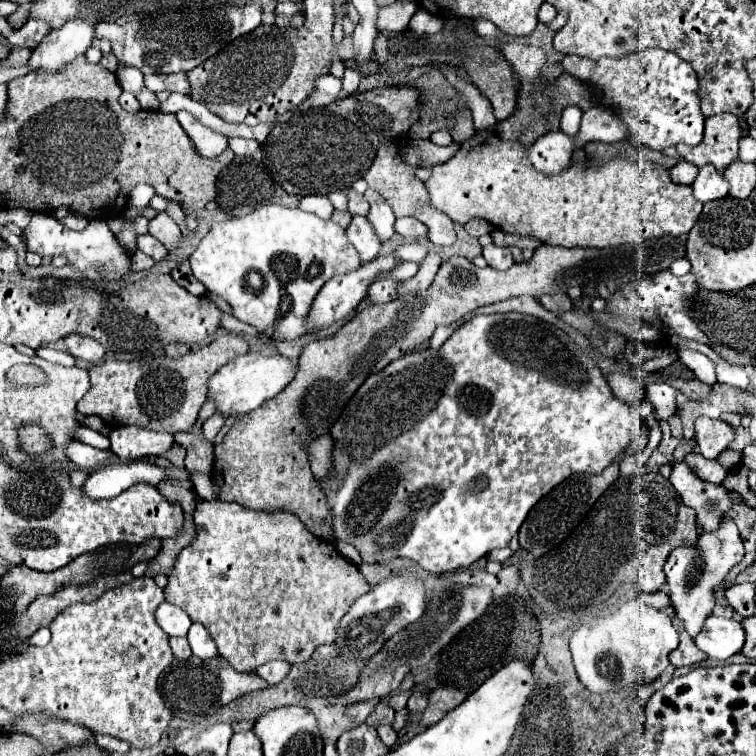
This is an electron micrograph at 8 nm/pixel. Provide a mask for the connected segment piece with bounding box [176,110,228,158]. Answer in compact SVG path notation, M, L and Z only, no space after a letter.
M180 110L180 112L176 112L176 116L178 116L178 122L182 124L182 128L186 130L186 134L196 144L196 150L202 156L214 158L214 156L220 156L228 148L228 138L224 134L210 130L208 126L198 122L190 112Z

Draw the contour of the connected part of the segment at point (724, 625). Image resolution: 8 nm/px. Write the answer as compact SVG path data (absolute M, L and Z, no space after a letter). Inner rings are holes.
M708 616L700 634L694 638L696 648L700 648L708 658L726 660L740 652L744 646L744 630L736 618L716 618Z

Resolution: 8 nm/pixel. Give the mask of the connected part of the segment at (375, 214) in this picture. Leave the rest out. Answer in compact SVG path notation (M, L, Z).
M378 200L378 202L370 204L368 222L372 224L376 236L382 242L386 242L386 240L392 238L392 234L394 234L394 220L396 220L396 216L394 216L392 208L384 200Z

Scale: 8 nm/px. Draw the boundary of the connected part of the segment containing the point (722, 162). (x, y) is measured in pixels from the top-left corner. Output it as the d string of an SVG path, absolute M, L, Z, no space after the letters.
M714 114L706 120L704 140L698 146L678 144L676 150L682 160L692 162L694 166L714 164L722 172L728 164L738 160L738 140L742 136L740 122L734 114Z

